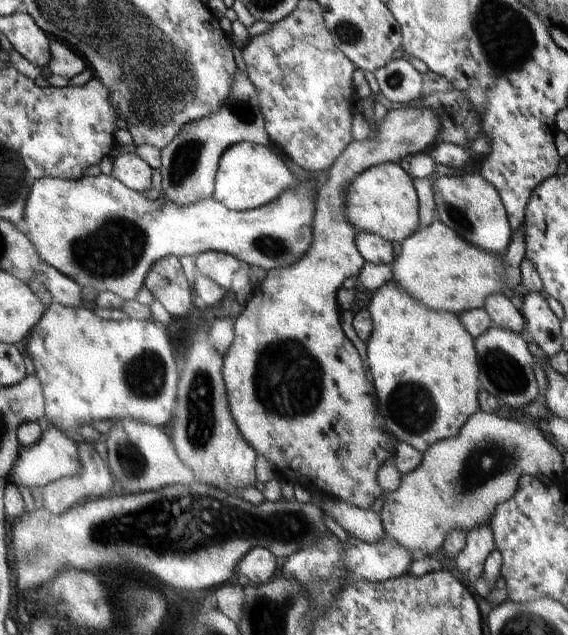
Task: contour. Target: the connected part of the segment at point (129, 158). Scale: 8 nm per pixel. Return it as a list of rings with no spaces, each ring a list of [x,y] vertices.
[[[122,152],[113,159],[112,176],[136,192],[143,193],[152,188],[153,168],[134,153]]]

